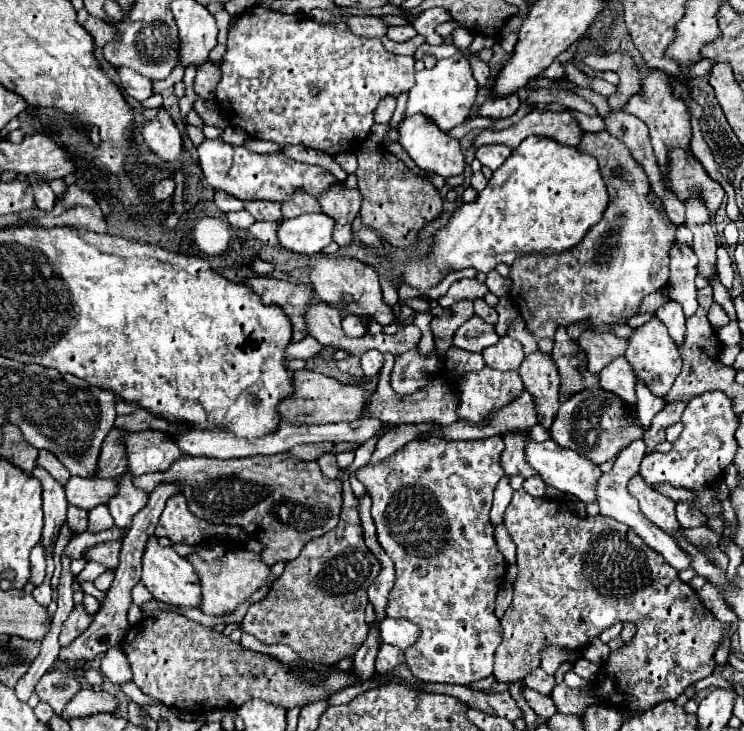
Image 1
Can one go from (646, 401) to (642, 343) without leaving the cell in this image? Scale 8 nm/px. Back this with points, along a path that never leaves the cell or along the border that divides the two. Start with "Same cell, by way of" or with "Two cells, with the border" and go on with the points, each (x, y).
Two cells, with the border (635, 378), (640, 378), (656, 397), (661, 397), (663, 399)

